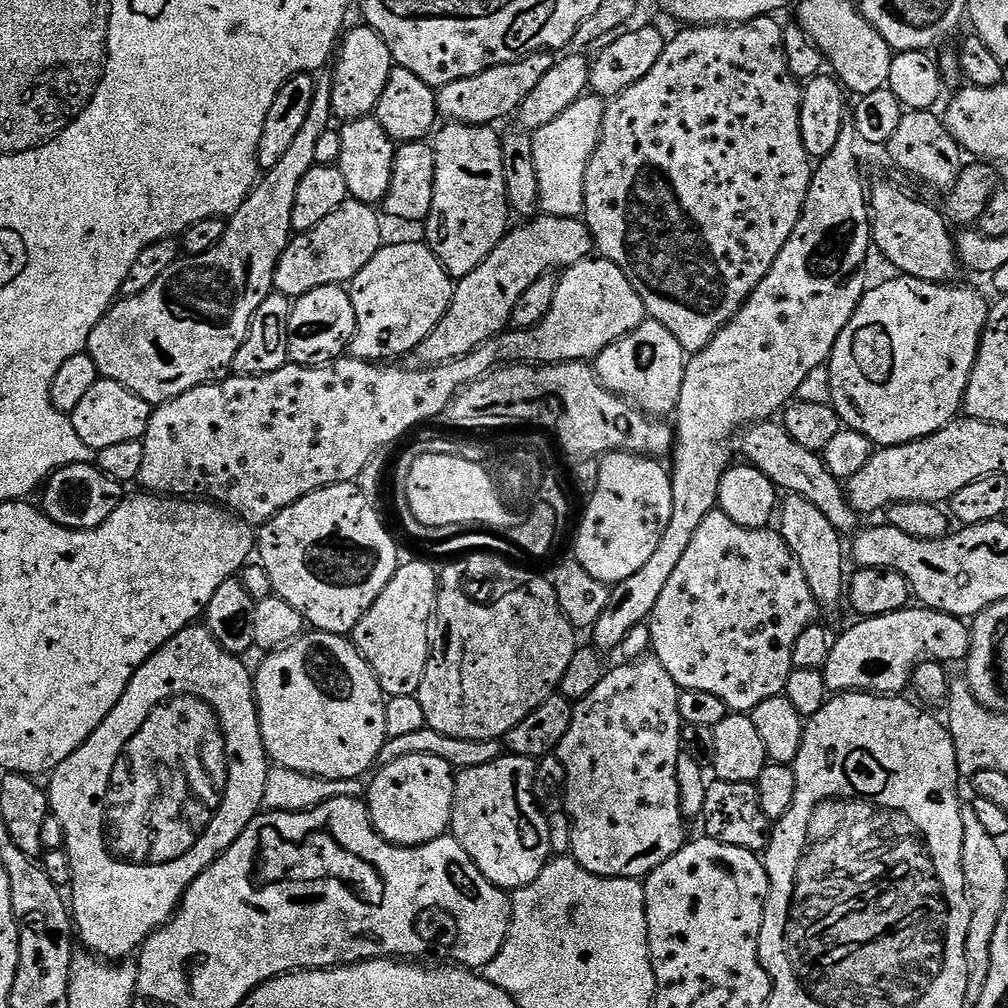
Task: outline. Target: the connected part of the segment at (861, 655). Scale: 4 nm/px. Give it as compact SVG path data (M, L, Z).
M909 606L907 608L900 608L896 612L890 614L882 614L881 616L870 616L867 618L860 618L855 621L857 624L852 624L845 630L841 636L837 635L832 642L832 649L830 650L830 658L824 663L822 669L824 677L826 678L826 686L829 693L839 694L841 692L874 692L877 694L900 694L905 690L904 687L909 687L912 684L912 676L916 672L916 667L919 666L922 660L939 660L941 662L949 662L948 660L960 660L960 662L967 661L968 651L972 645L972 633L969 625L965 623L961 617L951 616L945 612L936 612L932 608L923 606Z

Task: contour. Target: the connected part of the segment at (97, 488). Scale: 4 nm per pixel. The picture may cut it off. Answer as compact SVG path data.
M67 464L58 468L42 485L44 504L42 510L54 523L63 528L86 530L97 528L118 510L118 506L126 498L125 485L110 478L104 471L91 464Z

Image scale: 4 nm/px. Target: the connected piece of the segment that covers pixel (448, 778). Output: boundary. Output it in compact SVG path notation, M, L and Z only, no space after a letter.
M410 754L406 758L398 758L398 762L383 765L371 777L366 788L368 817L376 827L376 833L386 842L397 844L403 848L413 848L419 844L430 842L434 838L445 835L452 822L452 803L454 802L454 786L456 777L454 769L442 758L434 758L430 754Z

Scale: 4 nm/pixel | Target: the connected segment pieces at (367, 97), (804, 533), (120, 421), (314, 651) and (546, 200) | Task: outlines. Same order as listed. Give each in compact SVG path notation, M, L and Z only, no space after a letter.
M349 27L343 33L338 44L338 55L334 60L332 115L340 122L357 120L375 113L376 104L382 98L382 90L386 90L386 82L394 67L392 55L383 38L370 27L359 27Z
M791 494L783 497L778 508L778 531L790 546L794 558L798 558L798 566L802 566L802 574L806 574L806 583L810 585L810 594L814 594L817 605L821 609L832 608L846 596L846 572L844 576L844 556L846 560L846 540L841 532L834 530L826 519L826 514L814 506L814 502L806 502L806 498Z
M97 378L94 386L90 386L90 391L82 397L82 402L78 402L70 415L74 430L78 430L78 438L82 438L82 442L86 442L86 446L97 453L118 442L143 440L153 411L153 405L138 398L138 394L126 390L126 386L113 380Z
M315 630L305 631L296 637L291 644L286 644L282 648L269 651L268 656L260 664L260 669L254 672L254 687L256 689L256 709L260 719L260 733L264 748L268 751L268 759L273 765L290 770L298 770L302 774L310 774L318 778L330 778L331 780L359 780L365 774L373 771L372 763L375 765L380 758L380 751L386 734L386 697L378 686L378 678L374 678L374 670L362 658L362 654L357 650L348 636L335 636L329 632L317 632Z
M585 94L574 106L562 110L554 122L531 133L534 166L538 170L539 211L546 216L565 216L571 220L584 215L586 166L600 141L605 101L595 94Z

